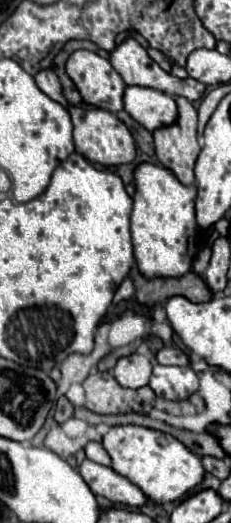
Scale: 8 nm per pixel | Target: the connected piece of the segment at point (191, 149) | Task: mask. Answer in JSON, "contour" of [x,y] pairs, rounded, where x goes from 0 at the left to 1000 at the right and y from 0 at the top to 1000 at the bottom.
{"contour":[[[766,187],[766,233],[662,249],[671,294],[714,321],[740,321],[784,352],[835,352],[835,317],[861,298],[853,210],[810,187]]]}

